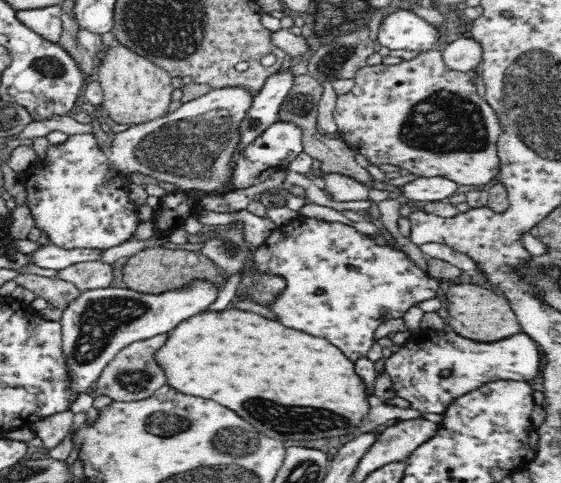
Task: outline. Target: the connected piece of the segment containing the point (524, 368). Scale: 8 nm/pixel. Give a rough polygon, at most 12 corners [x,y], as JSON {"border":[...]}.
{"border":[[421,327],[385,359],[394,396],[441,415],[500,380],[536,377],[541,352]]}

